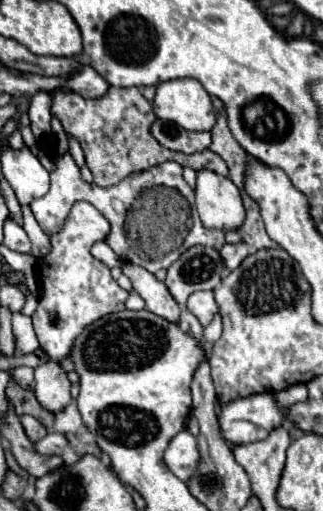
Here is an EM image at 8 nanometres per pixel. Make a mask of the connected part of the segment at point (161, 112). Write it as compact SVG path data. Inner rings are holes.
M193 78L169 80L157 86L153 100L157 118L171 120L185 130L209 132L215 126L215 110L207 90Z

